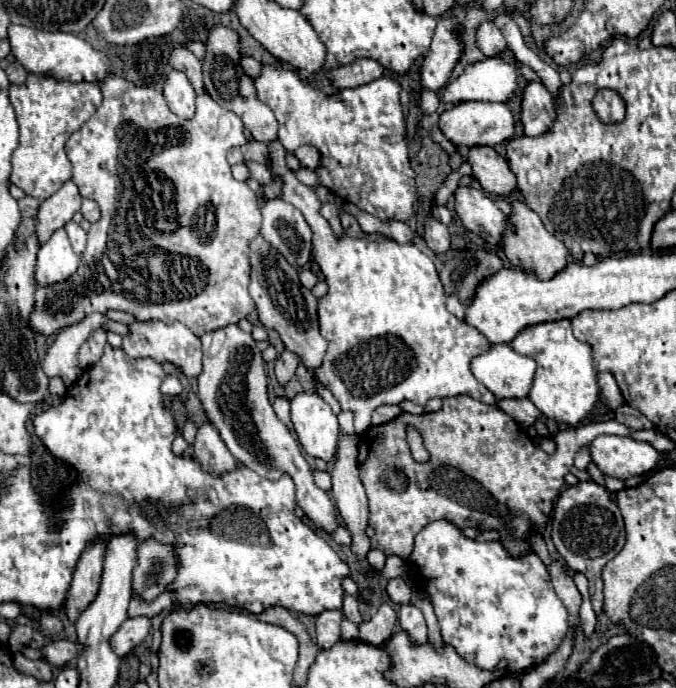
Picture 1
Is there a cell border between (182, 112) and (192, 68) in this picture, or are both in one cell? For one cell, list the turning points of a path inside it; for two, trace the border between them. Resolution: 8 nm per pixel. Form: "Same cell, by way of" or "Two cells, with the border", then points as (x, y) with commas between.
Two cells, with the border (174, 69), (184, 72), (187, 75), (189, 82), (191, 82), (192, 87), (195, 89), (196, 97)

